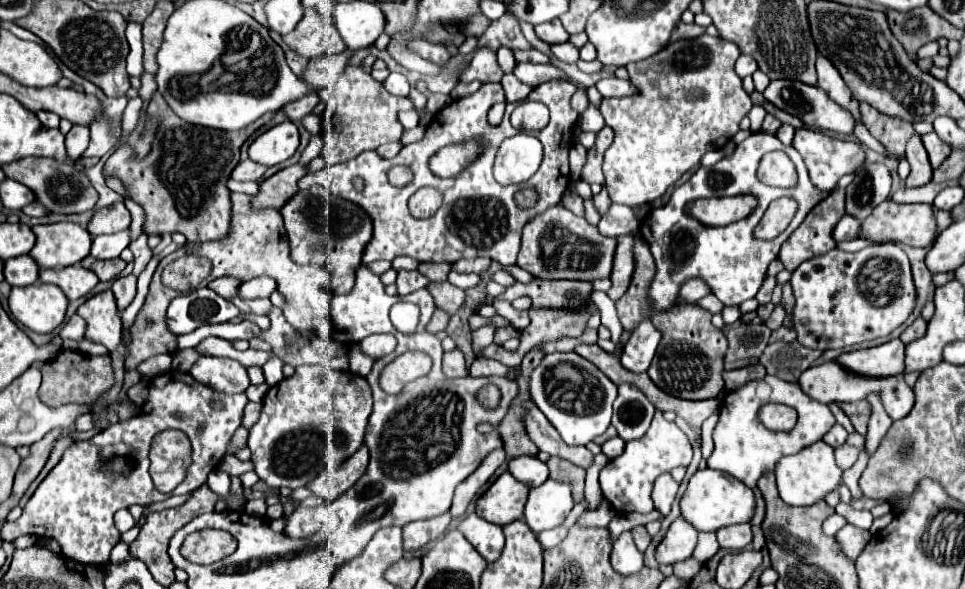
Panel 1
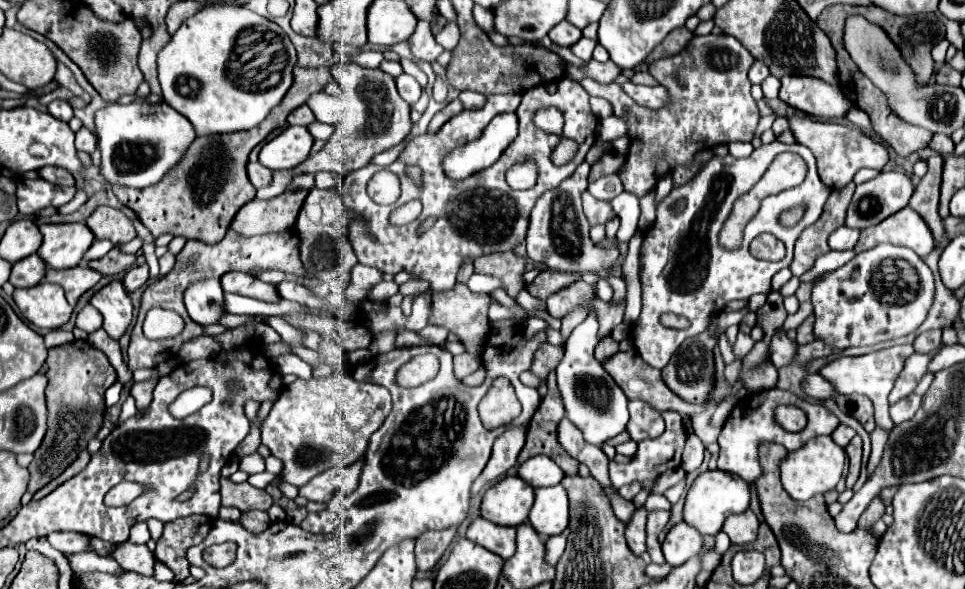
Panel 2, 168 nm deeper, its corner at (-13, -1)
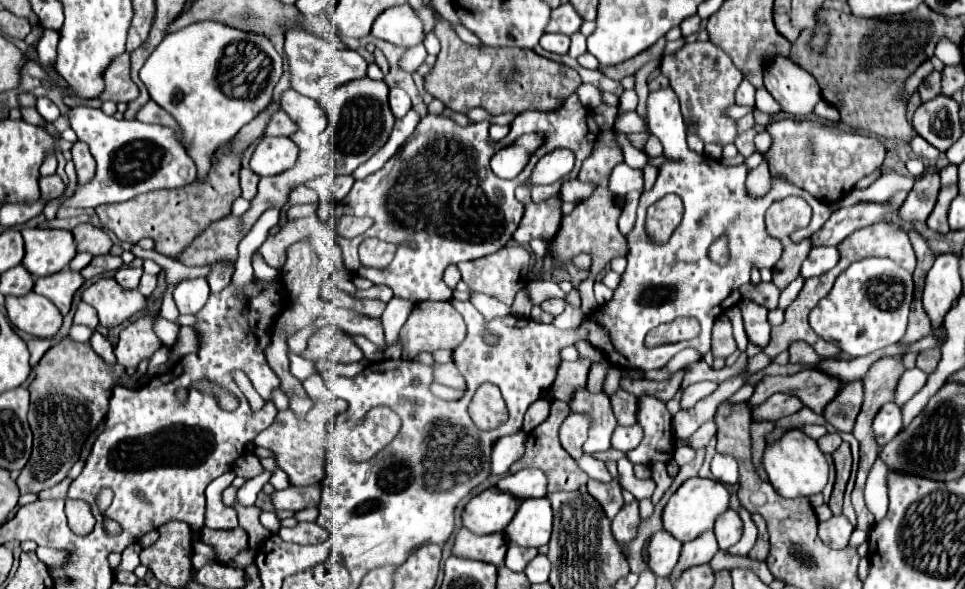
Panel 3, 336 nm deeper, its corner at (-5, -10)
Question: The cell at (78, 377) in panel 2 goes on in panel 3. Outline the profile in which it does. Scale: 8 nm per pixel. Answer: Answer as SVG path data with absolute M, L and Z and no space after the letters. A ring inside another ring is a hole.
M70 338L60 340L42 356L42 360L34 366L36 378L32 380L32 386L28 386L28 390L32 388L28 422L34 434L34 448L28 464L18 476L20 494L38 494L68 476L70 468L80 458L86 438L104 420L114 378L122 372L124 368L120 364L110 368L88 342L78 344Z

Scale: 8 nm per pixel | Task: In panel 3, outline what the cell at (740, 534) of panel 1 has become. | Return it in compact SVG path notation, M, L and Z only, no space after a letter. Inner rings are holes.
M728 510L724 512L718 520L716 520L716 526L714 526L714 534L716 534L716 540L718 540L718 546L722 550L734 546L740 538L742 538L742 520L738 516L738 512L734 510Z

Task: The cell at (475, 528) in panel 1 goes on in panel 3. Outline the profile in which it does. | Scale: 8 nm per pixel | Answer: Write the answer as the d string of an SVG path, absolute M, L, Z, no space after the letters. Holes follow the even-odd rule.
M462 528L456 536L456 544L454 544L452 552L454 552L454 556L482 560L482 562L500 566L500 564L504 564L506 548L508 548L508 542L506 542L504 534L478 536L478 534L472 534L468 528Z

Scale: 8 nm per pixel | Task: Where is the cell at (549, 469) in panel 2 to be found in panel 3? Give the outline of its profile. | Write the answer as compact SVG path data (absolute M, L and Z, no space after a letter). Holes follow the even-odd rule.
M526 468L516 474L508 474L498 482L500 490L510 492L518 500L542 498L546 496L546 486L548 486L548 478L544 476L544 472L536 468Z

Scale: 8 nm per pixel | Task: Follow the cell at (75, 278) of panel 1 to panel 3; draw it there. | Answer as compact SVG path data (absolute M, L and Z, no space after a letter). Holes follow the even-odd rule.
M62 270L62 272L56 272L52 276L38 278L34 284L34 292L52 300L62 314L68 314L68 310L72 306L74 292L82 286L84 286L84 278L80 272Z

